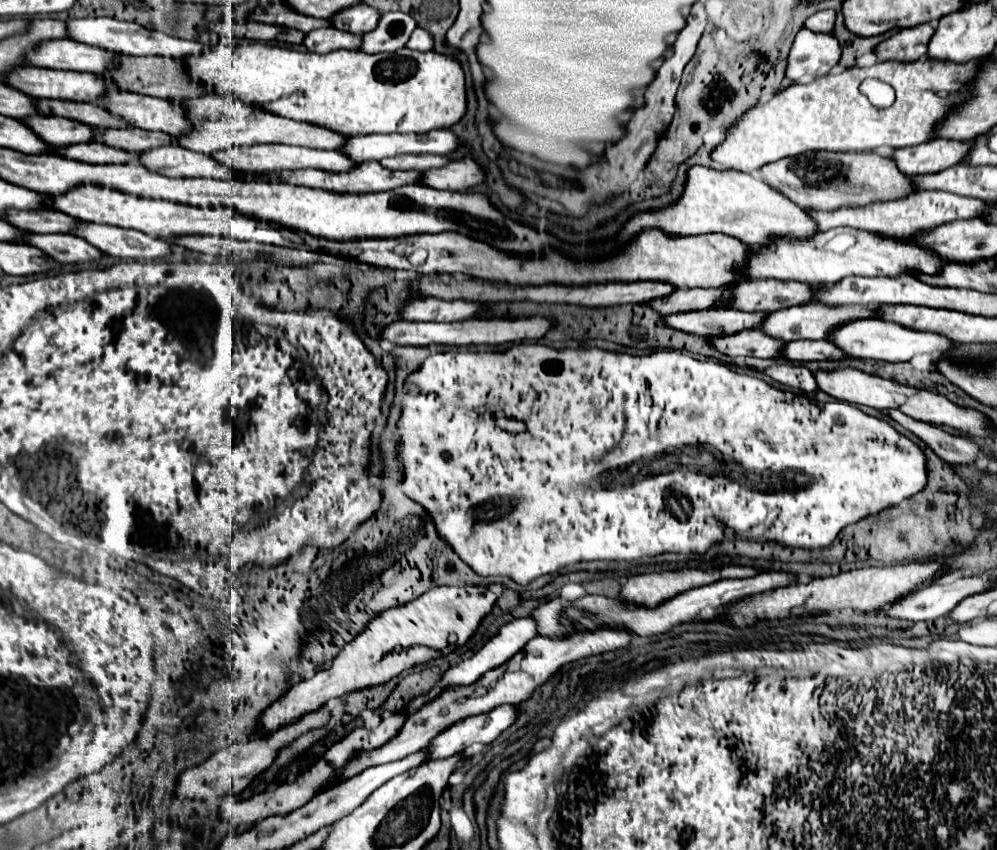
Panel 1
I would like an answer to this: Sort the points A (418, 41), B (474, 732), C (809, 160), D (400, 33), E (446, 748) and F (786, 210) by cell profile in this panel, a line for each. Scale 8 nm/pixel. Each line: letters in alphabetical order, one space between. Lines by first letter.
A
B E
C
D
F

